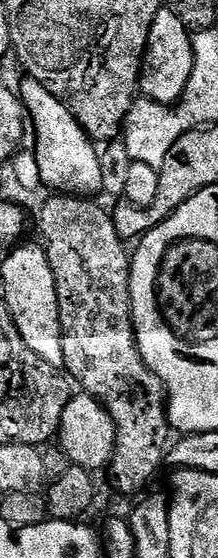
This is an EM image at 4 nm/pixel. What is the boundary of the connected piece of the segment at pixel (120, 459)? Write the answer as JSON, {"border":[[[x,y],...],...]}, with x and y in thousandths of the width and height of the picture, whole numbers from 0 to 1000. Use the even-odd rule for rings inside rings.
{"border":[[[243,346],[188,371],[183,434],[229,468],[248,489],[252,518],[266,520],[271,568],[284,572],[284,622],[294,663],[339,681],[372,685],[385,706],[450,715],[518,749],[537,771],[537,803],[495,833],[491,851],[518,857],[518,873],[555,887],[642,889],[665,871],[697,862],[761,828],[780,806],[775,733],[757,692],[693,668],[628,624],[628,606],[610,595],[601,561],[601,511],[592,509],[592,473],[601,450],[578,430],[528,410],[518,387],[408,353]]]}

